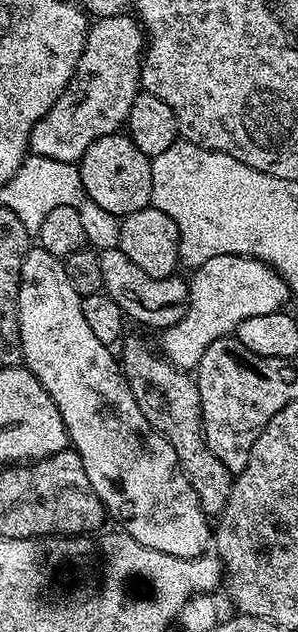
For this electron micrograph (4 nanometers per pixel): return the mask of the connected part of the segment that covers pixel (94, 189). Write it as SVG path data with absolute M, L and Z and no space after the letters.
M116 134L95 140L83 159L77 164L86 199L109 210L117 217L125 217L133 210L141 210L151 204L151 160L137 150L130 135Z

